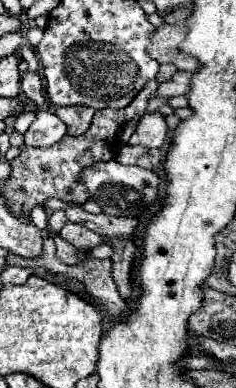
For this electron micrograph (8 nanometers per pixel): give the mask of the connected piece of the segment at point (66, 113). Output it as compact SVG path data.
M57 107L59 119L67 123L67 135L83 135L93 119L95 109L91 107Z

